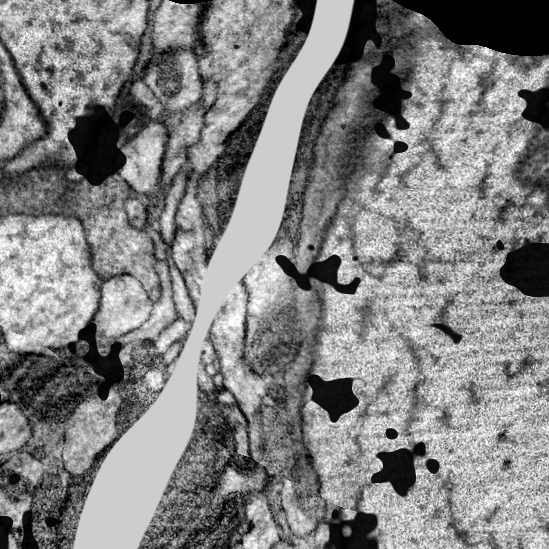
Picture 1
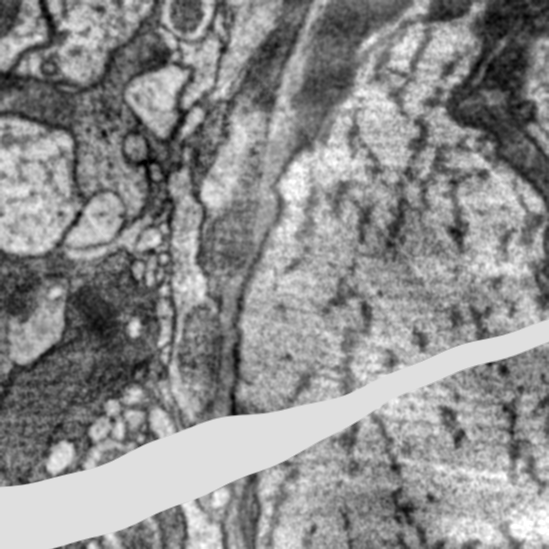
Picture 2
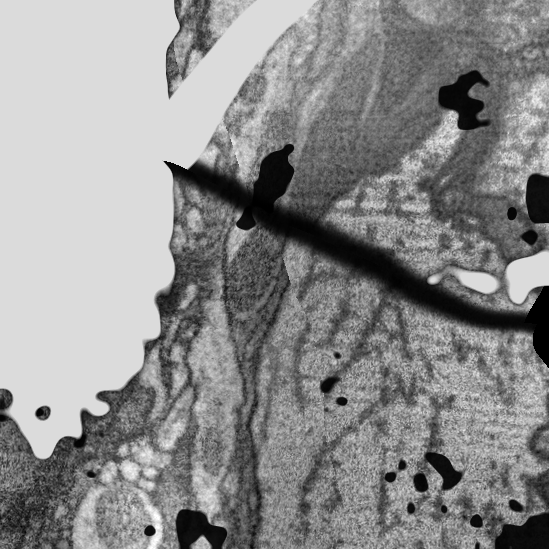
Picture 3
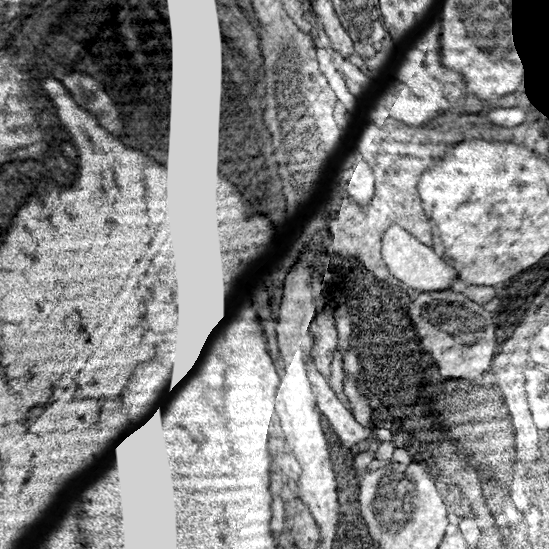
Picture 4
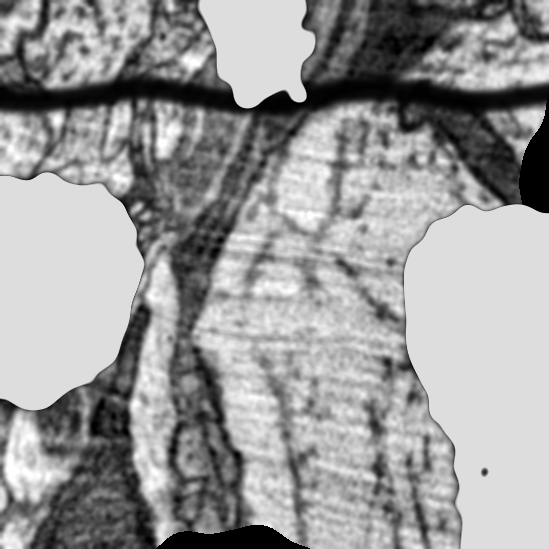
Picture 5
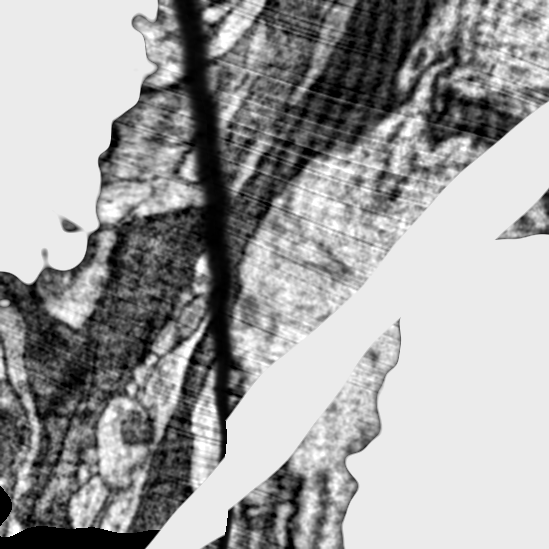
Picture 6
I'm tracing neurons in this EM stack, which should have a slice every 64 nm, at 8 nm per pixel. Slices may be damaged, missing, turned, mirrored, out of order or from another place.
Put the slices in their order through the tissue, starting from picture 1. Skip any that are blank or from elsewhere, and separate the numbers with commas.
1, 2, 3, 4, 5, 6

